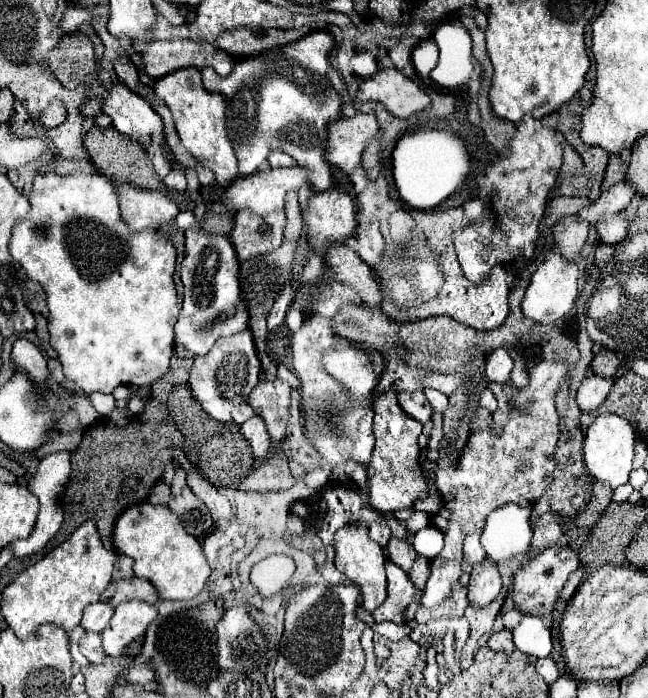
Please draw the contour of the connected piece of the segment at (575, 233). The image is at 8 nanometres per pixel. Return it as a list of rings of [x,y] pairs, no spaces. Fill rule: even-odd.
[[[576,215],[570,217],[562,217],[554,227],[552,227],[552,235],[554,235],[554,245],[562,251],[562,255],[572,261],[584,247],[586,237],[588,237],[588,229],[590,225],[582,219],[578,219]]]

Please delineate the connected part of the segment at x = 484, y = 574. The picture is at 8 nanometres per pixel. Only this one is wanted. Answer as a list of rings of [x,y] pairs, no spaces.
[[[484,559],[482,563],[476,563],[470,573],[468,583],[468,601],[472,607],[486,607],[490,605],[502,589],[498,565],[490,559]]]

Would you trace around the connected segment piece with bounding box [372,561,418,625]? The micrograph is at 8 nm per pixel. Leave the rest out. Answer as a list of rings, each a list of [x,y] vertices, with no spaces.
[[[392,561],[386,563],[386,577],[388,577],[388,597],[384,605],[380,605],[380,609],[376,609],[372,615],[376,623],[392,621],[396,625],[402,625],[404,623],[402,613],[416,599],[418,589],[412,585],[406,571],[402,571]]]

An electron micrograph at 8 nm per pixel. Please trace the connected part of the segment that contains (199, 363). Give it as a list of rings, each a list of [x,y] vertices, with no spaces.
[[[240,333],[234,337],[226,337],[222,341],[216,341],[216,345],[206,353],[206,357],[194,357],[194,365],[190,369],[190,389],[202,409],[218,413],[216,421],[232,421],[230,409],[234,403],[242,403],[248,399],[248,393],[254,389],[254,385],[260,381],[260,361],[254,353],[254,341],[252,333]]]

